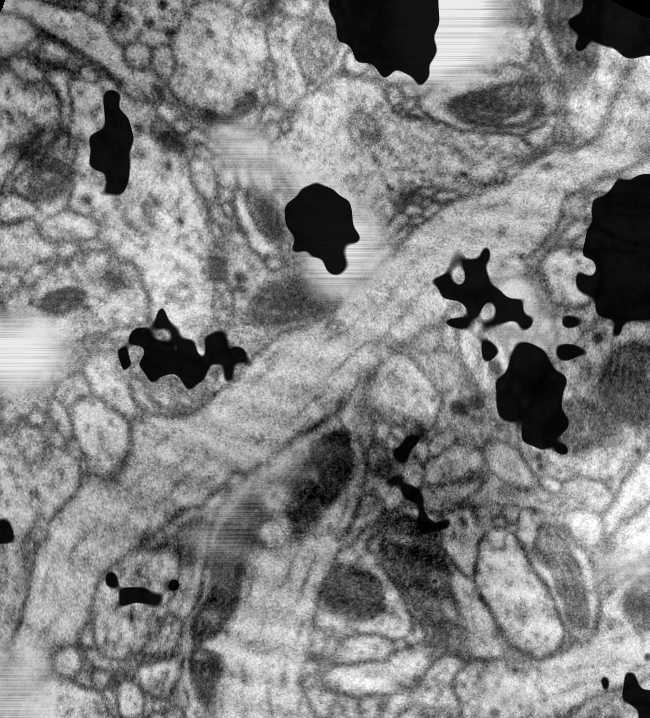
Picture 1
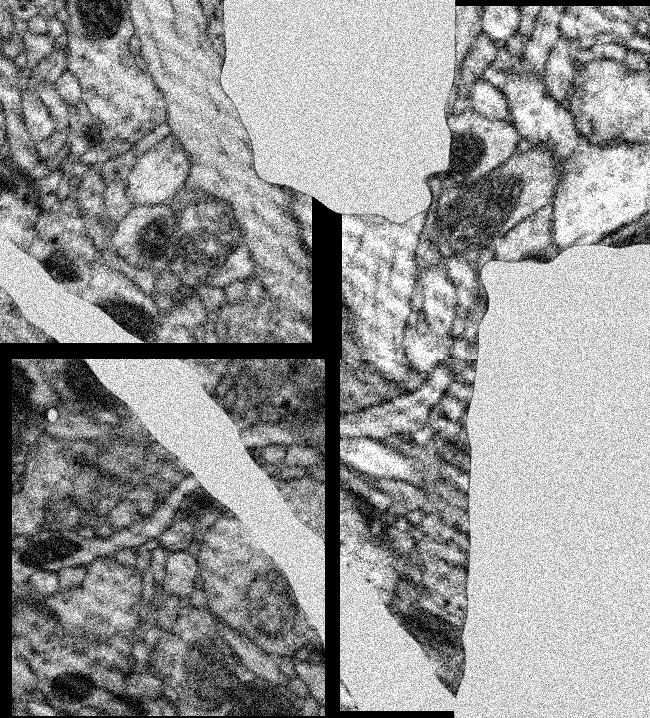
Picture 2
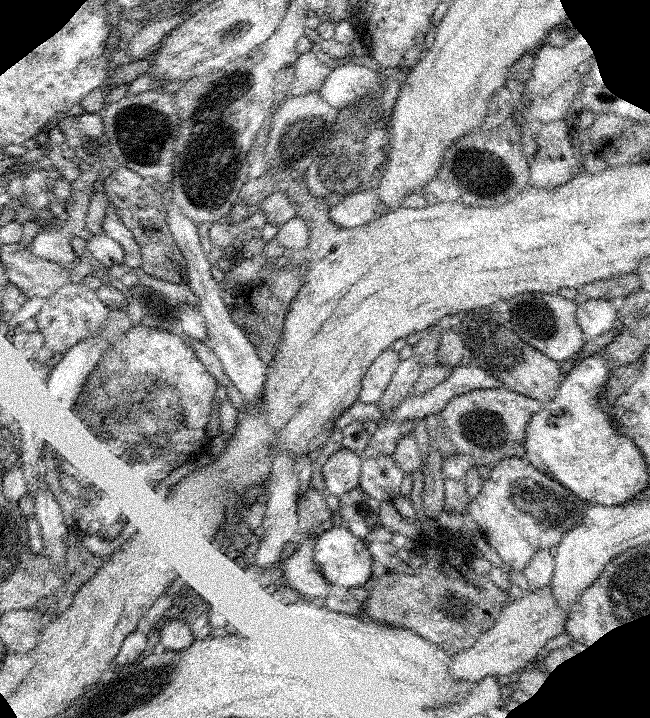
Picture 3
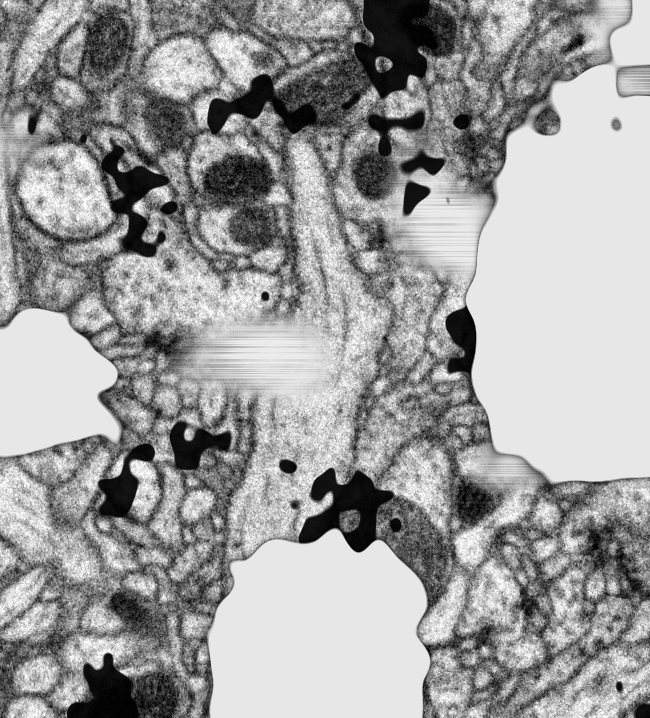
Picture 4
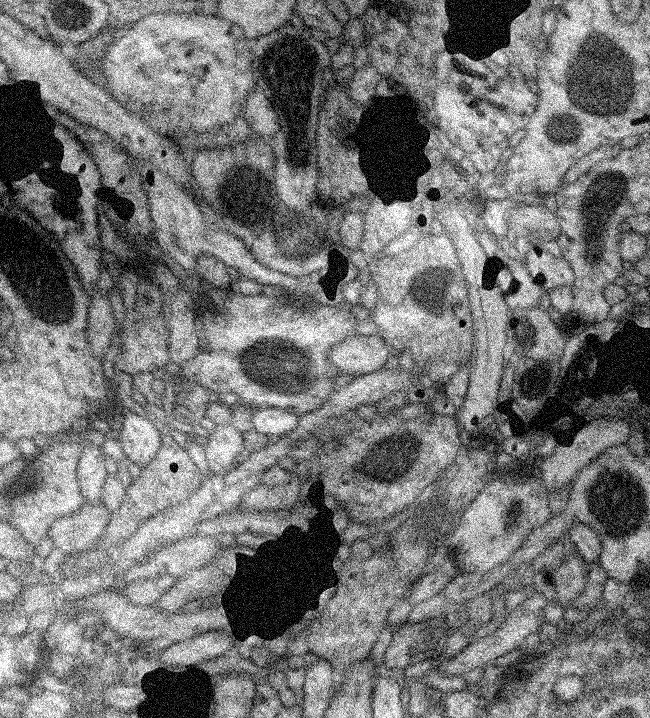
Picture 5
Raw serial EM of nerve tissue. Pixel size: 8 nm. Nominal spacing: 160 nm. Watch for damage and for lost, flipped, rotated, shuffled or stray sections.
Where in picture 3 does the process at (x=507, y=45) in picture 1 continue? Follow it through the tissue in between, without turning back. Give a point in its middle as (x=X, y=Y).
(x=18, y=632)

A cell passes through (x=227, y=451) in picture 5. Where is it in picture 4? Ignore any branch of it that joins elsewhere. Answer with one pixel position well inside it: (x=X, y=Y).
(x=212, y=395)

